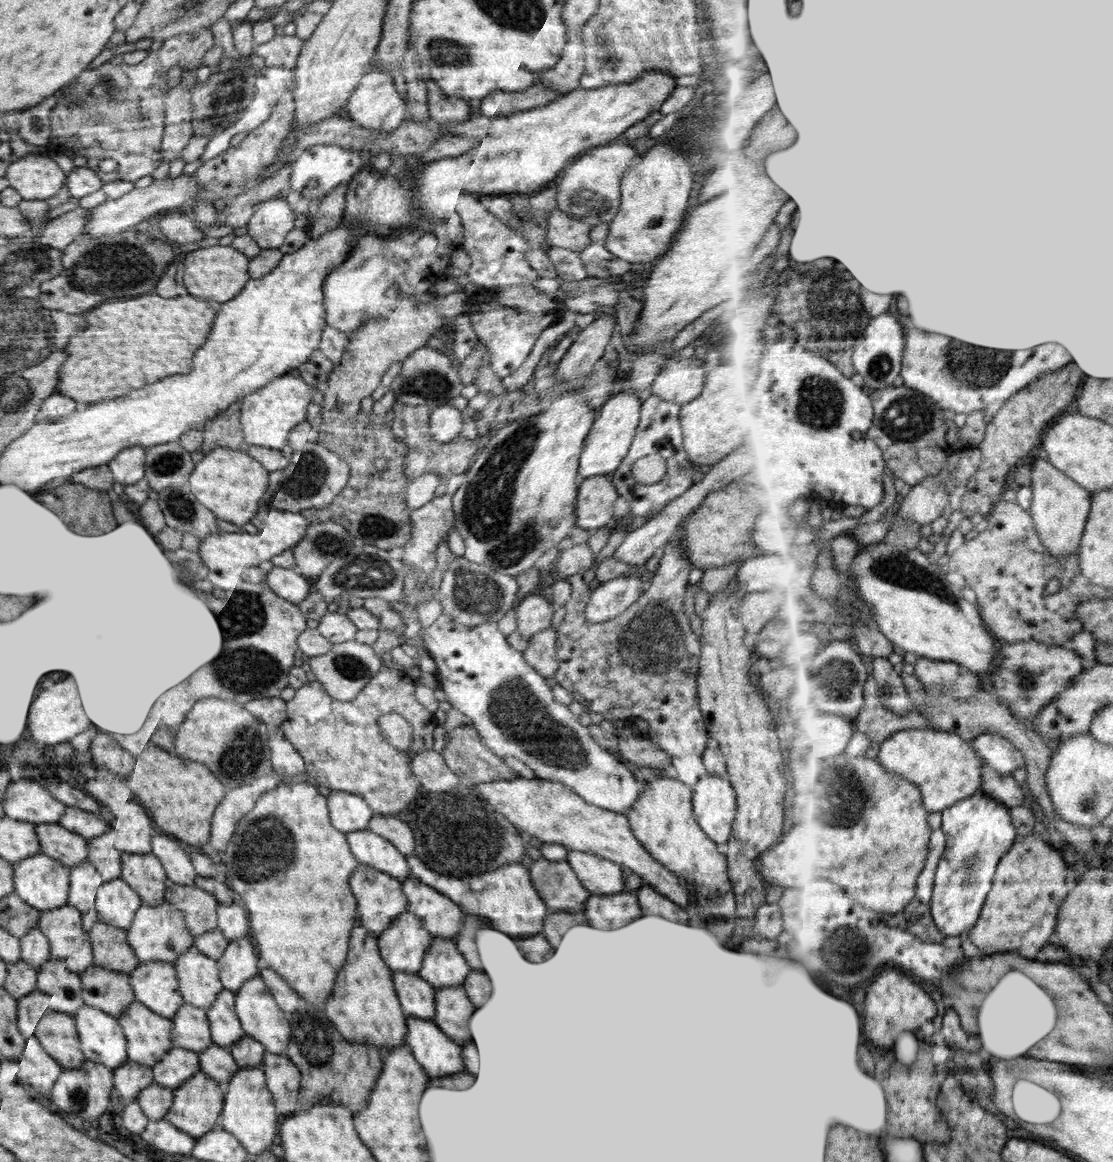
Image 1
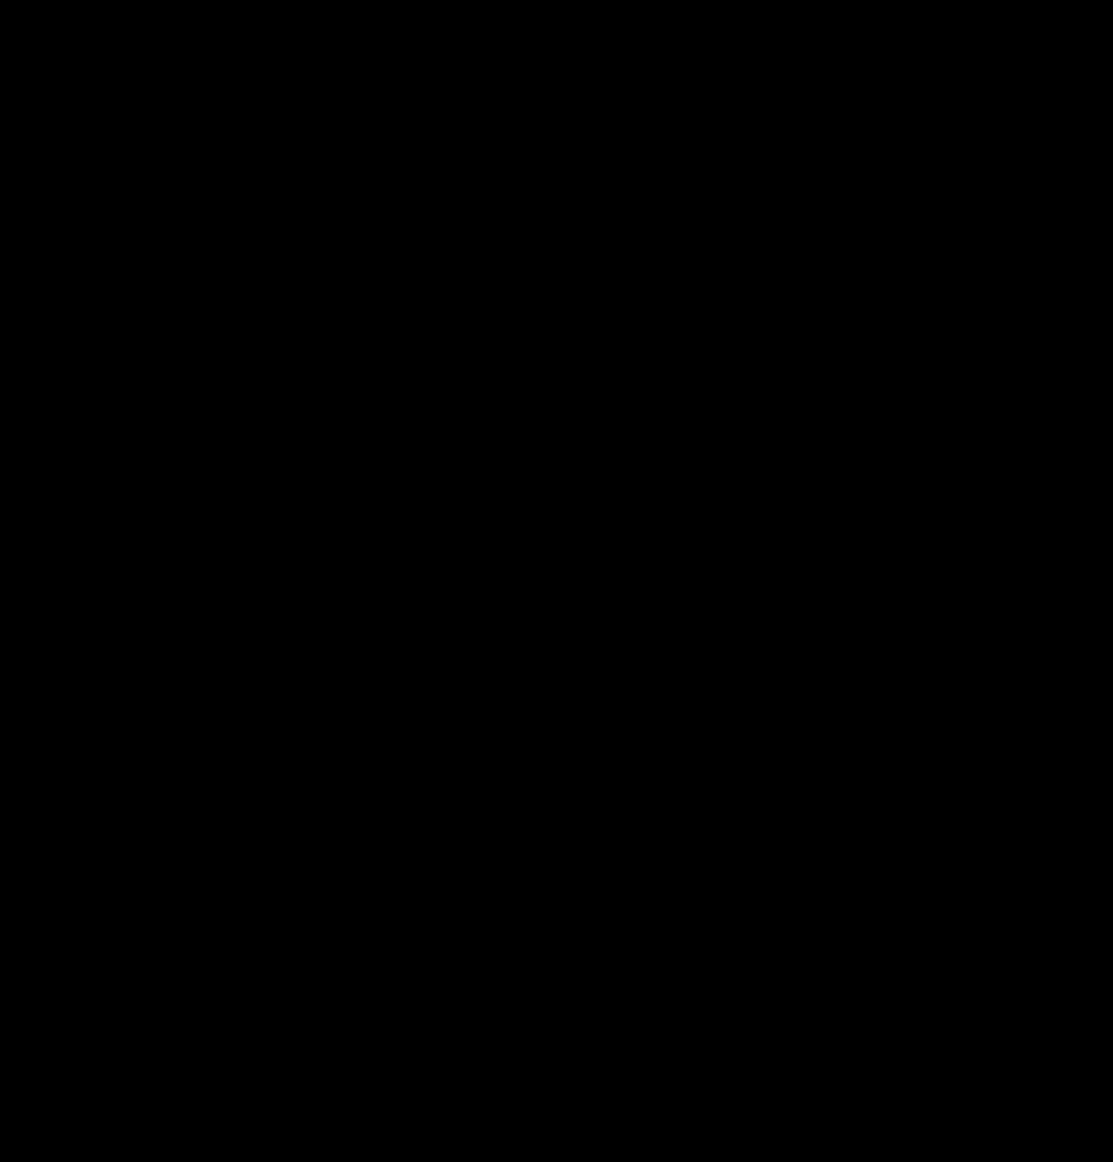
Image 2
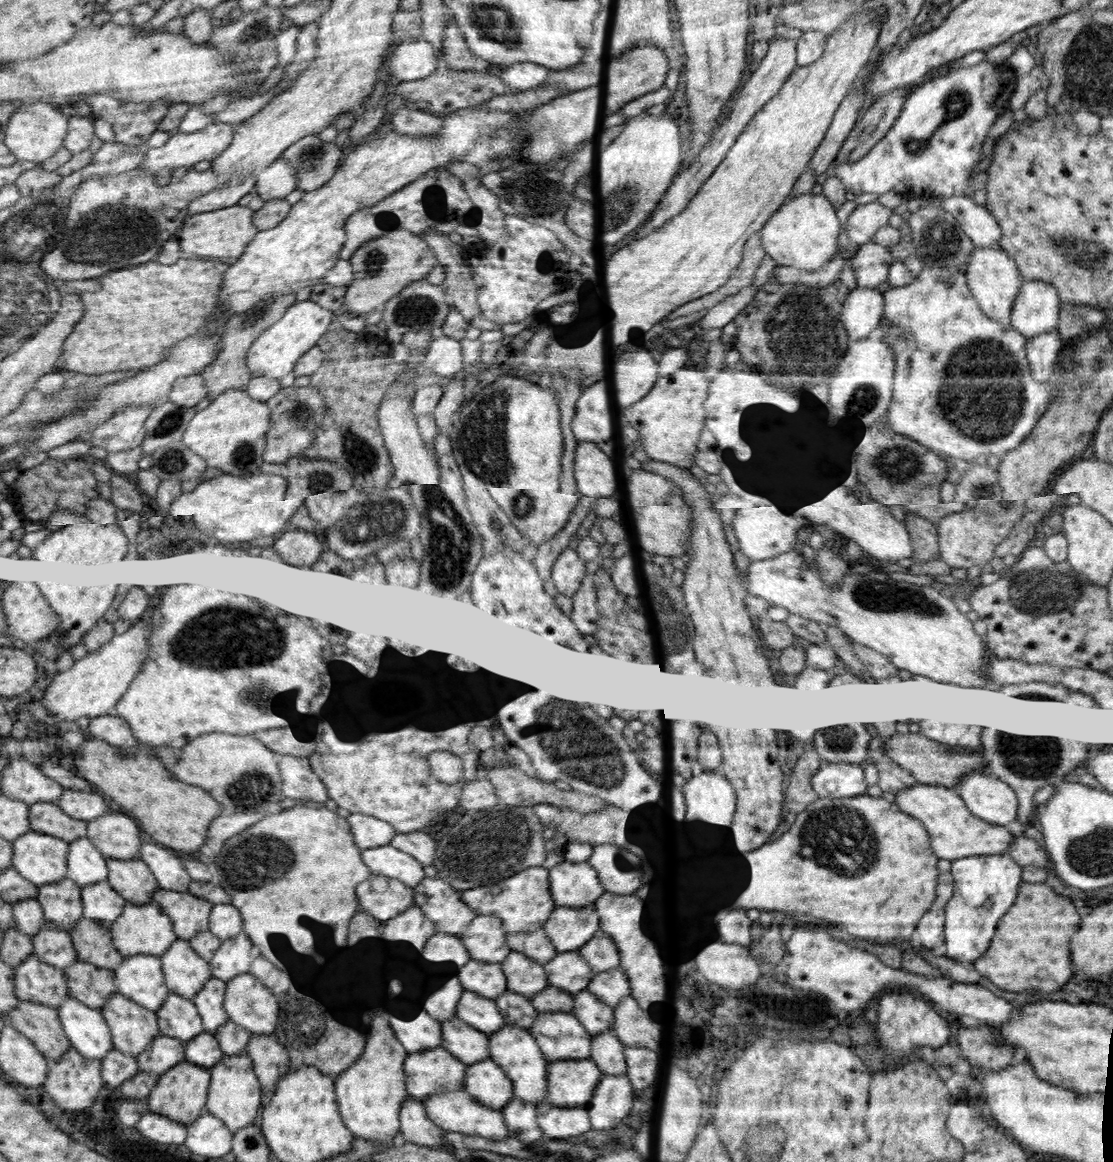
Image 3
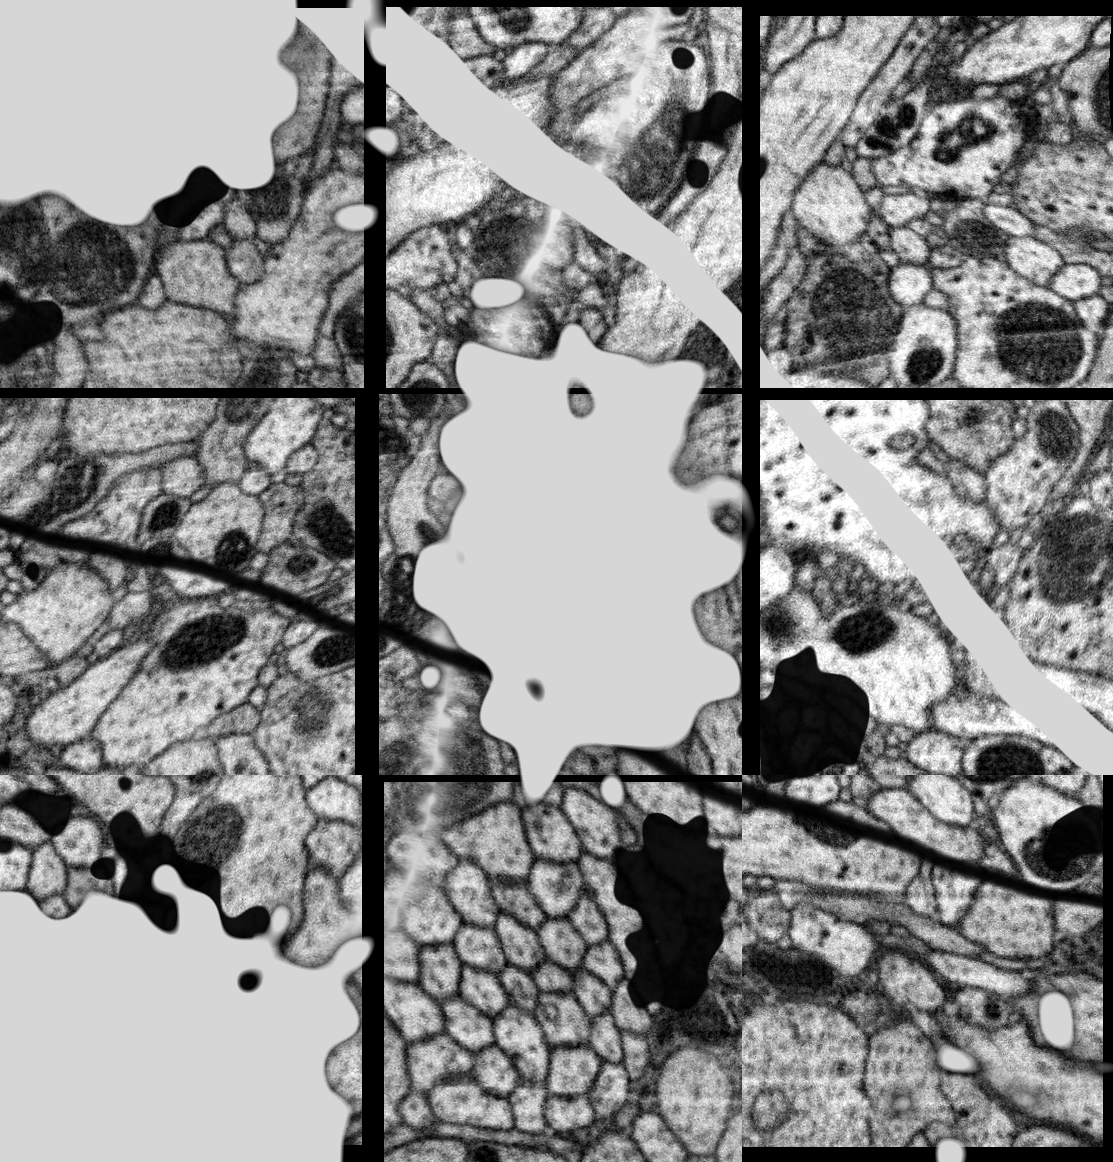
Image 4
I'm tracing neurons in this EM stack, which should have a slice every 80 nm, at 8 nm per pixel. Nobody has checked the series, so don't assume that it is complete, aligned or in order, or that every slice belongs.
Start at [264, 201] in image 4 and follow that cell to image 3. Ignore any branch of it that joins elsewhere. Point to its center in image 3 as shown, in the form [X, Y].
[318, 162]

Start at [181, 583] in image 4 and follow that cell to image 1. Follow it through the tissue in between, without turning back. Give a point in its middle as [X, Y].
[232, 562]

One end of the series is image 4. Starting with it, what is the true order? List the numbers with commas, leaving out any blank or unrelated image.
4, 3, 1

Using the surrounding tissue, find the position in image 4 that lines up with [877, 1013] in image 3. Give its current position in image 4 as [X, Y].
[874, 980]

